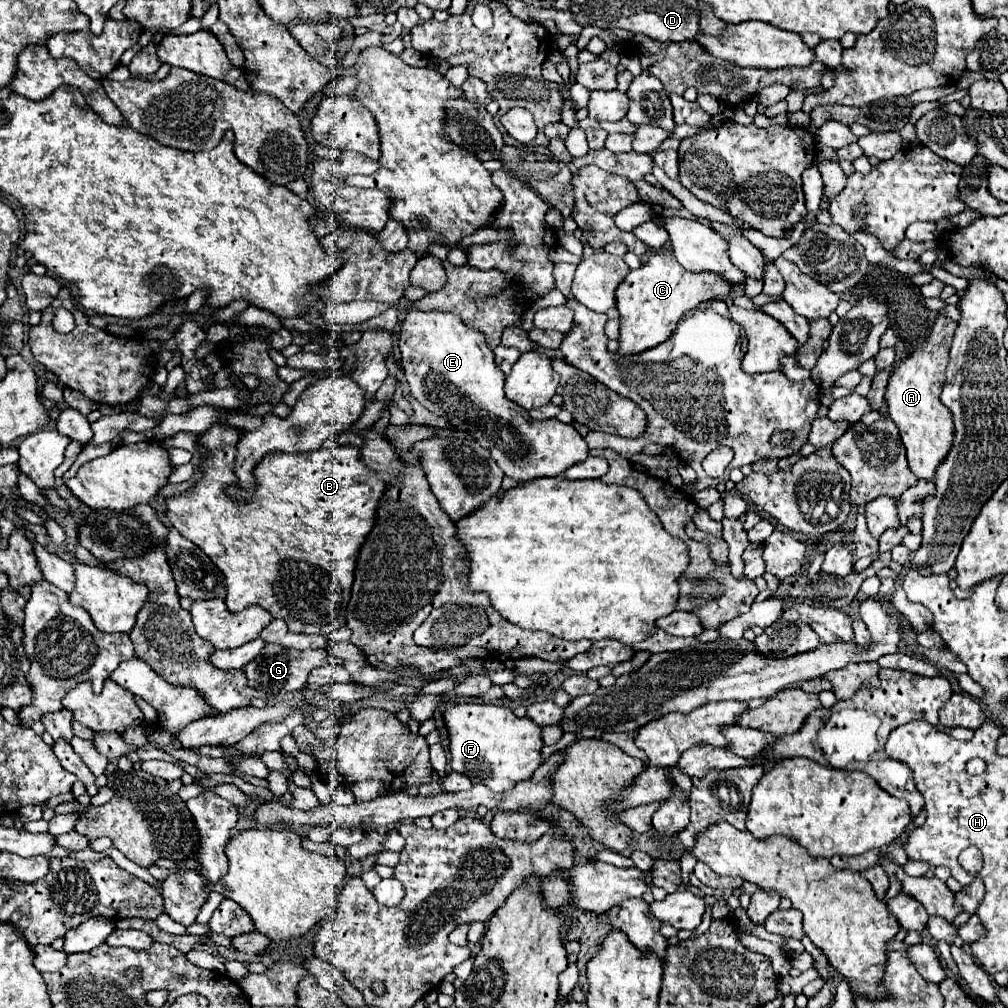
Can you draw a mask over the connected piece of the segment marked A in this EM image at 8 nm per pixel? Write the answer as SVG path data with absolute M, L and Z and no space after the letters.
M938 315L926 341L920 343L904 361L900 361L900 365L892 367L884 393L888 417L896 423L900 431L910 469L918 479L934 479L934 471L946 457L954 437L952 415L938 399L944 381L944 369L948 365L948 351L954 337L954 329L956 321Z

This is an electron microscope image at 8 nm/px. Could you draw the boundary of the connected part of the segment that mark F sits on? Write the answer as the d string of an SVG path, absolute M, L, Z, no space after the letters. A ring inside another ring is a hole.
M448 703L442 711L442 719L448 729L450 767L452 771L466 775L472 783L484 783L494 793L508 791L518 781L532 777L532 773L540 765L540 749L544 745L540 737L540 727L528 721L528 717L516 717L510 707L492 703Z

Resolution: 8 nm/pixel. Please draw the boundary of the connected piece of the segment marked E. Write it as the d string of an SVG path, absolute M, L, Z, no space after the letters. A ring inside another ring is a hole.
M410 311L400 325L400 351L402 367L406 381L410 385L412 397L422 403L428 411L438 417L448 419L454 429L468 433L482 447L486 447L504 475L518 481L532 481L536 477L554 477L560 475L574 463L580 463L588 457L588 445L584 437L572 427L558 419L532 421L524 417L524 409L514 401L508 401L504 395L504 373L494 361L492 349L486 345L484 335L476 329L464 325L464 321L452 313L422 313Z

